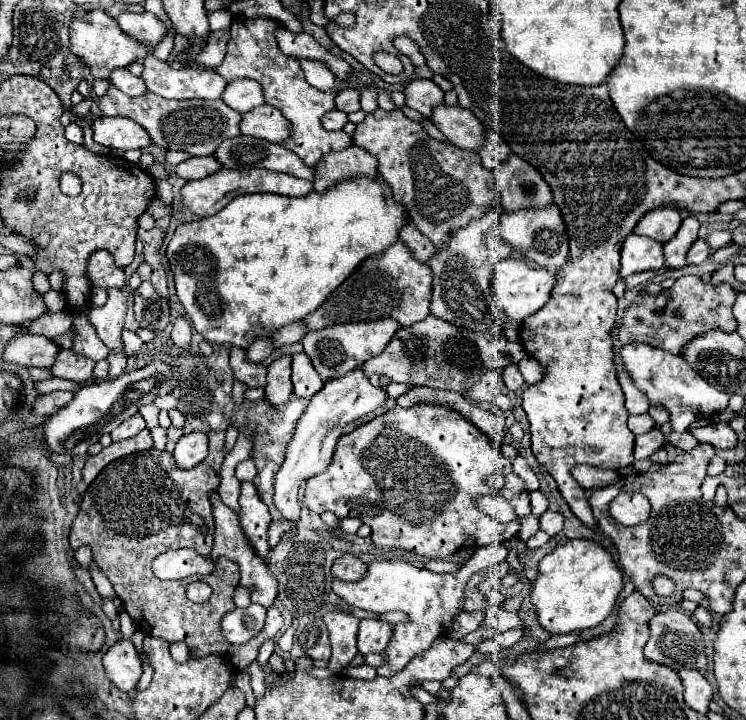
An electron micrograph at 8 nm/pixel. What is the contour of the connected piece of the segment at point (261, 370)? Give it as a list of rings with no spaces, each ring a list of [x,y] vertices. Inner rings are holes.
[[[233,347],[231,349],[231,369],[237,381],[245,383],[247,387],[265,387],[267,385],[267,367],[261,363],[249,363],[245,361],[245,351]]]

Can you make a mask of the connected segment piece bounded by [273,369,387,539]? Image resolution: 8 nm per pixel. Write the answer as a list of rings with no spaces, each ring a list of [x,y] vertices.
[[[355,369],[339,379],[333,379],[329,381],[317,395],[311,397],[309,405],[307,405],[307,411],[303,413],[303,417],[297,421],[297,431],[295,431],[295,437],[291,439],[287,451],[285,451],[285,461],[275,477],[275,507],[277,511],[281,513],[281,517],[285,521],[289,521],[293,527],[285,533],[285,537],[295,537],[297,535],[297,525],[299,525],[299,513],[301,513],[301,507],[299,507],[299,499],[297,499],[297,491],[299,491],[299,485],[325,471],[325,467],[329,465],[331,461],[331,455],[333,455],[333,449],[337,445],[337,439],[343,435],[343,427],[347,423],[353,423],[357,417],[363,417],[371,411],[375,411],[383,401],[387,399],[387,393],[385,389],[377,389],[377,387],[371,387],[369,379],[361,373],[361,369]]]

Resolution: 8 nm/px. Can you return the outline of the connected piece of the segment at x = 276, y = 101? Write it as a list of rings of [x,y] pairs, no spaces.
[[[235,16],[231,22],[231,39],[227,45],[225,61],[215,71],[225,81],[247,77],[255,79],[261,85],[265,103],[279,109],[289,121],[289,137],[285,139],[283,147],[297,153],[307,167],[313,167],[325,153],[347,147],[351,143],[351,137],[345,131],[327,131],[321,125],[321,117],[335,107],[335,91],[319,91],[311,87],[299,67],[299,61],[279,51],[275,39],[279,21],[265,17],[238,21],[238,17],[242,16]]]

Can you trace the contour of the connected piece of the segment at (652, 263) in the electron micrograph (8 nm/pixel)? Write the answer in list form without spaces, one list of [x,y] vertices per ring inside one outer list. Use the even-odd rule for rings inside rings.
[[[635,233],[625,237],[621,245],[621,277],[649,269],[661,269],[663,265],[663,245],[659,241]]]

